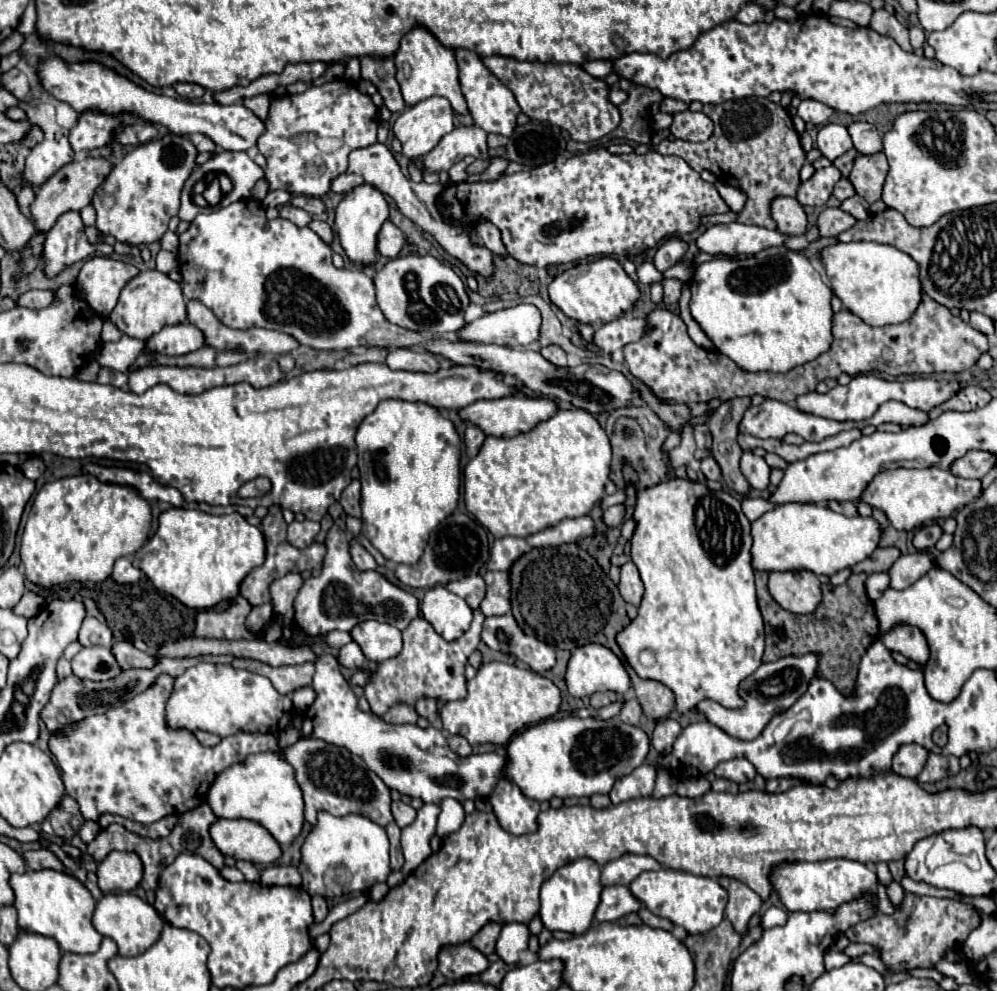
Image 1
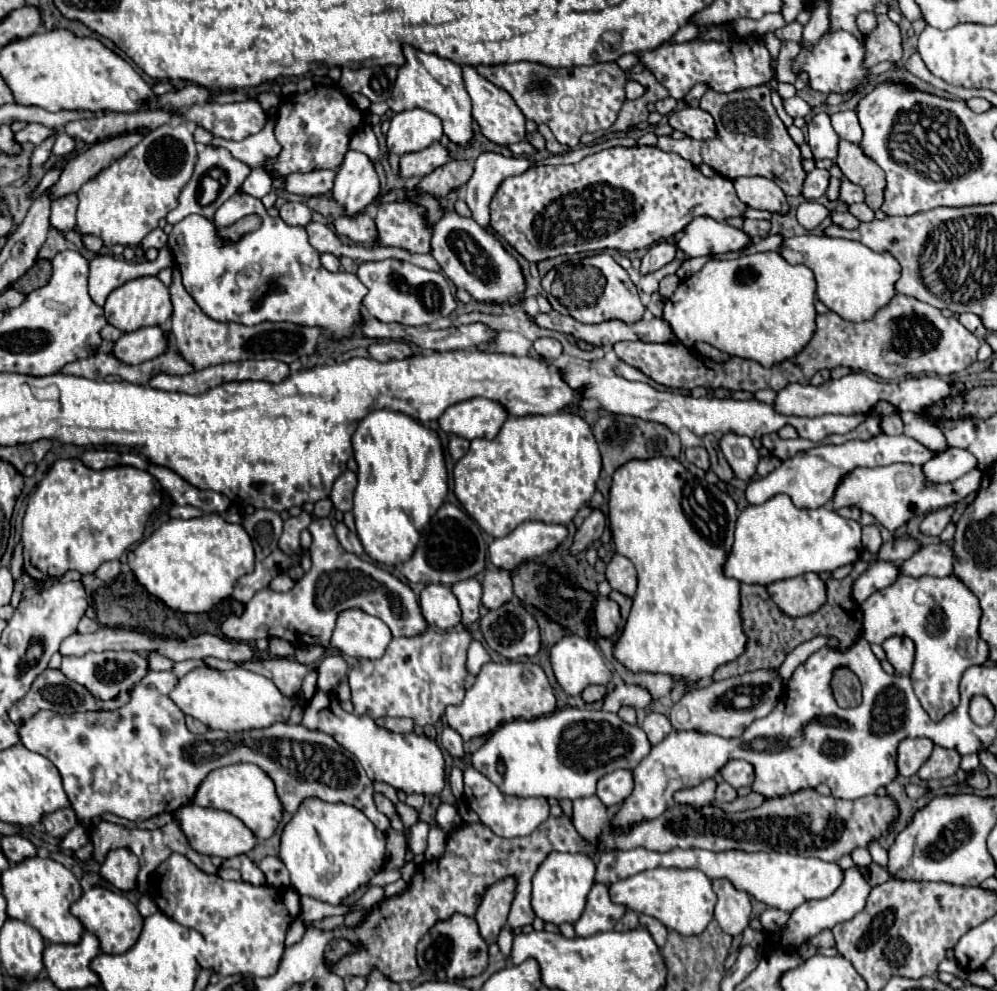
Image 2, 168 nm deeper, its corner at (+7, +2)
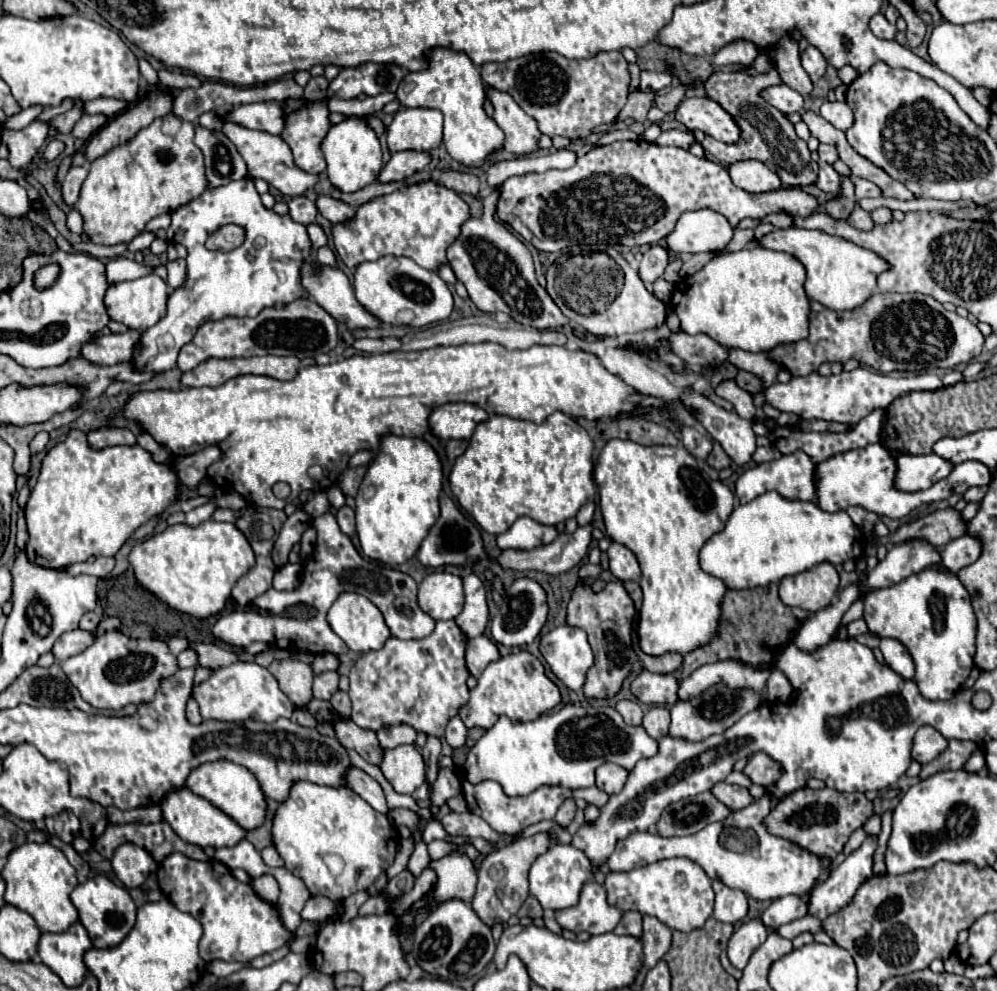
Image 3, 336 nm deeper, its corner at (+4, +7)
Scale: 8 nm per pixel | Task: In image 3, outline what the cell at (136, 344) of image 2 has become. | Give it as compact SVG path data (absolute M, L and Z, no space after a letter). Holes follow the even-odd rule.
M128 330L124 334L98 336L82 346L82 356L94 364L120 364L130 362L142 340L140 330Z

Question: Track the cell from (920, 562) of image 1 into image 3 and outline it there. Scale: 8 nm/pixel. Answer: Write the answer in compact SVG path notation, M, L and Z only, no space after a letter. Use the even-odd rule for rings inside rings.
M968 534L948 542L942 550L940 550L940 568L956 574L960 568L972 564L978 556L980 556L980 542Z

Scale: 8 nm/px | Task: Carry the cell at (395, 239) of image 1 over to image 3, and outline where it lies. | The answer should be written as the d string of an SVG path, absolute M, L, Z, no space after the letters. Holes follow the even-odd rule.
M318 196L316 200L316 206L320 210L320 214L330 220L332 224L338 224L338 222L346 222L350 218L354 218L356 214L356 208L350 206L350 204L344 204L340 200L334 200L330 196Z

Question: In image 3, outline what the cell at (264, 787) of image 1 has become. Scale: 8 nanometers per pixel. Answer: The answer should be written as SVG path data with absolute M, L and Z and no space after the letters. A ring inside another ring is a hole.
M218 760L218 762L202 764L202 766L198 766L188 776L186 788L190 792L202 796L204 800L208 800L210 804L214 804L222 812L226 812L244 830L260 828L266 822L266 812L268 812L266 796L262 794L262 788L258 786L258 780L254 778L254 774L250 774L250 770L246 770L244 766L238 766L238 764L228 762L228 760Z

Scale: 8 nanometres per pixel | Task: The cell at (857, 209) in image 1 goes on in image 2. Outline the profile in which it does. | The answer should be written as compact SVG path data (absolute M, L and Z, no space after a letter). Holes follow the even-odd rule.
M855 203L855 205L849 205L849 213L853 213L859 221L873 221L873 219L875 219L873 209L869 209L865 203Z

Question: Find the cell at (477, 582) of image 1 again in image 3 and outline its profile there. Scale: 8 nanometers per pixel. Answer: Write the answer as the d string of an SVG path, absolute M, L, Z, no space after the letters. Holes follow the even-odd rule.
M468 574L464 580L464 610L456 616L456 624L468 638L476 638L484 632L488 624L488 604L486 604L486 588L484 582L476 574Z

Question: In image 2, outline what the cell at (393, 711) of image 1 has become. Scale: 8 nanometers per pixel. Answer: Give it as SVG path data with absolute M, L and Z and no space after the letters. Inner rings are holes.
M383 717L383 719L377 719L375 723L379 727L383 727L383 729L387 729L387 731L391 731L391 733L405 735L405 733L411 733L413 731L411 719L391 719L391 717Z

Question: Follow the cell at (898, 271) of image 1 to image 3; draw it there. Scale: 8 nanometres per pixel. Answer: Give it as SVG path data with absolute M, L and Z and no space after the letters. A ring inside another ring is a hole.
M774 230L760 238L758 244L778 252L788 252L798 258L806 266L806 294L830 310L856 310L878 288L878 274L890 270L890 264L872 250L866 250L850 240L830 236L820 230Z

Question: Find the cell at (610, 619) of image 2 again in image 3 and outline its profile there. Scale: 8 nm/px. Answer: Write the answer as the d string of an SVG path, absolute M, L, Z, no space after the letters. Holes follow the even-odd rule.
M612 580L604 586L602 592L594 594L588 586L578 584L572 600L568 604L568 618L566 622L570 626L582 628L588 634L590 646L594 650L596 656L596 664L590 668L586 684L584 684L584 694L586 698L610 698L614 696L624 678L630 674L630 666L632 662L636 662L636 652L632 648L632 636L630 636L630 628L632 628L632 618L634 618L634 604L632 598L628 596L628 592L624 590L620 580Z

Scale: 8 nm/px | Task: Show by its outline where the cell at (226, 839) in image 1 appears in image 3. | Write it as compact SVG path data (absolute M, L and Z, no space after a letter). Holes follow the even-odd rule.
M180 788L180 790L166 794L166 798L162 800L160 806L162 806L162 812L164 812L164 820L174 828L174 832L184 842L190 842L190 844L196 844L196 846L202 846L202 848L206 848L206 846L232 848L240 840L246 838L246 830L242 826L238 826L238 822L234 822L234 818L224 814L220 808L216 808L214 804L210 804L202 796L192 794L188 788Z

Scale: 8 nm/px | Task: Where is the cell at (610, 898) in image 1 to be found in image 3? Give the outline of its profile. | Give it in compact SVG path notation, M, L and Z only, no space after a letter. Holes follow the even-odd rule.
M594 880L584 884L578 906L556 912L556 920L562 928L568 928L572 932L584 930L590 934L604 934L614 930L620 918L622 912L606 902L604 886Z

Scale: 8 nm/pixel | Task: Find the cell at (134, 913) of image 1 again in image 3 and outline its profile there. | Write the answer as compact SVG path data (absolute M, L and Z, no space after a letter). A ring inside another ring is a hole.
M94 876L94 878L86 880L84 884L78 884L74 888L74 892L70 894L70 898L80 914L80 922L88 930L96 948L118 946L126 938L126 934L130 934L130 930L136 922L136 904L134 904L132 896L128 894L126 888L116 886L106 876Z

